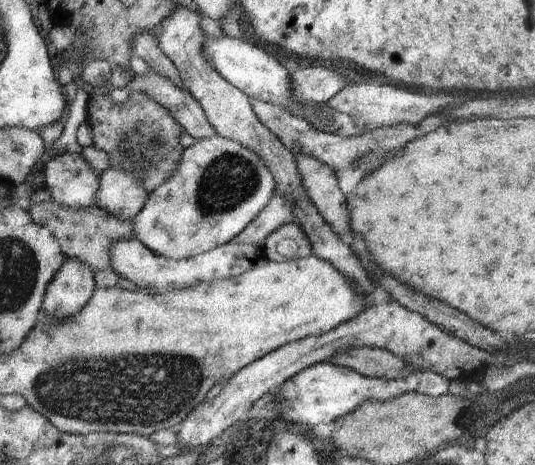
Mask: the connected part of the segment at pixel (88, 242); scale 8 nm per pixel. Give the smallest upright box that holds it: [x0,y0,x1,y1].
[28,199,134,272]

